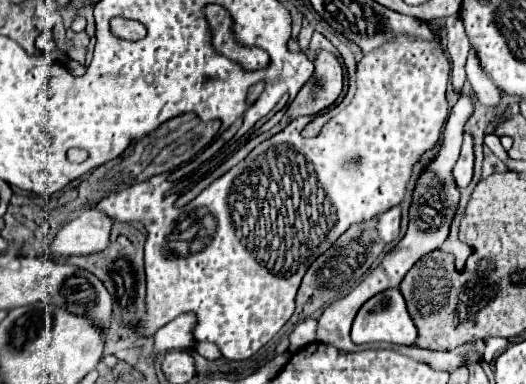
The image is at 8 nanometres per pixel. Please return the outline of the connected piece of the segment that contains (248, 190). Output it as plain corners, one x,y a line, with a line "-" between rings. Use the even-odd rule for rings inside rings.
396,36
394,40
386,42
384,46
364,54
364,58
358,62
358,74
356,74
358,76
358,90
356,90
356,96
354,96
352,104
346,106
340,114
336,114
336,118
330,120
324,126
320,136
316,136
316,138
302,138
302,134
300,134
302,128
311,121
311,116
300,116
292,120
286,128
277,133
276,136
272,136
270,140
266,140
260,146
256,146
254,152
250,152
246,160
242,160
230,172
226,172
224,176
214,180
208,188
204,188
192,202
188,202
182,208
174,206
180,194
172,192
171,189
173,189
175,183
168,180
168,173
155,175
140,183
136,182
129,188
114,193
112,196
102,198
100,200
100,210
104,214
108,214
113,221
132,222
132,220
138,220
138,222
144,224
144,228
148,232
146,244
144,244
146,286
148,286
146,288
146,314
136,322
136,326
132,326
136,336
146,336
146,338
154,336
162,326
172,322
176,316
192,310
196,314
196,326
193,330
196,342
212,342
216,344
222,356
228,360
244,360
255,354
266,344
266,340
274,338
274,334
294,314
294,298
296,298
298,286
300,286
302,276
306,274
308,266
320,254
324,254
324,250
328,250
332,246
332,242
336,242
336,238
344,230
348,230
348,226
364,222
368,218
374,218
380,212
384,212
384,210
388,210
388,208
392,208
392,206
402,202
404,192
406,192
406,184
408,184
408,180
412,176
412,168
440,140
440,132
442,132
444,120
448,116
446,92
450,73
451,63
448,62
448,58
444,54
444,48
438,44
438,40
422,40
422,38
416,38
416,36

